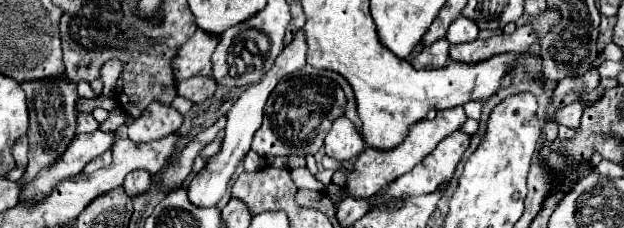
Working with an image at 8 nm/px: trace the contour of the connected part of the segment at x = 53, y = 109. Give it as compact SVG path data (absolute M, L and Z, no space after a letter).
M44 79L44 81L36 81L36 83L22 83L22 89L28 97L28 109L30 109L30 127L28 127L28 141L30 141L30 151L28 151L28 167L26 173L22 177L22 183L30 183L32 179L36 179L36 175L54 165L56 161L60 161L60 157L64 155L64 151L70 147L70 143L76 137L76 101L78 101L78 93L76 93L76 85L70 83L68 79Z

